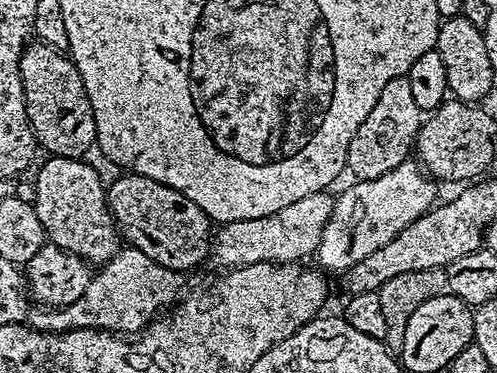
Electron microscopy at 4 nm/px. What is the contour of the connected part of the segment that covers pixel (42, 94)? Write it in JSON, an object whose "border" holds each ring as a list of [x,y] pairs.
{"border":[[[32,41],[23,50],[21,84],[25,88],[25,108],[36,143],[57,158],[82,158],[86,149],[96,143],[95,117],[81,72],[77,72],[70,57],[49,44]]]}

